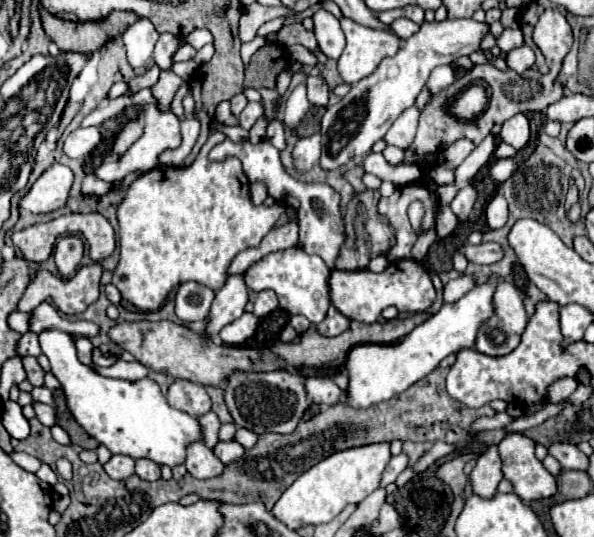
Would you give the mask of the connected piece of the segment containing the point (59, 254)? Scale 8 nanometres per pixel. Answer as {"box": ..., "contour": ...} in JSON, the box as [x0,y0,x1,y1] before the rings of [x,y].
{"box":[54,235,84,277],"contour":[[[66,235],[58,239],[54,259],[62,277],[72,276],[84,255],[84,242],[77,235]]]}

